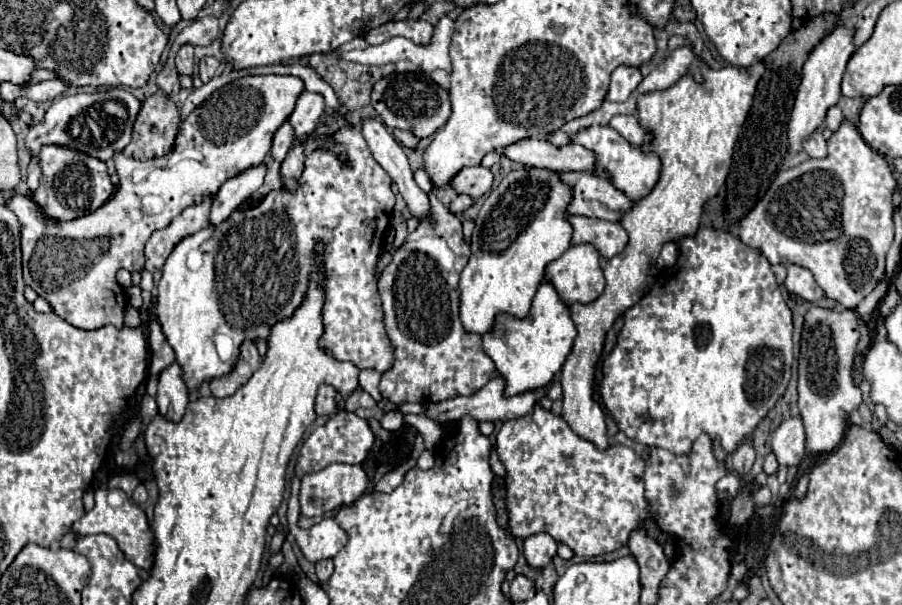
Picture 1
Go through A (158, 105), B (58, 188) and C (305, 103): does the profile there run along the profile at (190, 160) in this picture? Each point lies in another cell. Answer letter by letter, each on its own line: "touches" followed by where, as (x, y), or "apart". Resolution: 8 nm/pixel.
A: touches (157, 156)
B: touches (73, 218)
C: touches (294, 105)

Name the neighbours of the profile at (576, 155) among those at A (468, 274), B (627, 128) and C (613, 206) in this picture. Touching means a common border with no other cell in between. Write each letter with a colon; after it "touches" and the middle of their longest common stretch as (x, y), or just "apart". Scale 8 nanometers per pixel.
A: touches (541, 167)
B: apart
C: touches (579, 172)

